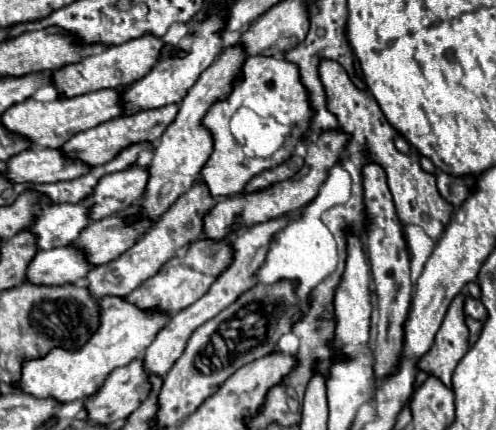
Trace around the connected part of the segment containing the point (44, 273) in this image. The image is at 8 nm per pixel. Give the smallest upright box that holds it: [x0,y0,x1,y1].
[25,245,93,287]

